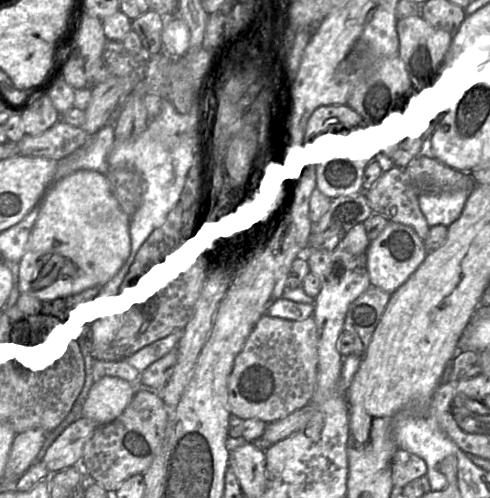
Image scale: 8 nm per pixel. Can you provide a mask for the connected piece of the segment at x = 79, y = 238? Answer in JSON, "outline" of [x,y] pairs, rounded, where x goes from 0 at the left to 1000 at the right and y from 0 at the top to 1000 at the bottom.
{"outline":[[[157,341],[122,359],[106,380],[96,380],[82,408],[86,414],[63,462],[53,504],[35,532],[41,592],[53,590],[92,608],[210,582],[267,508],[265,436],[233,396],[218,353],[188,341]]]}

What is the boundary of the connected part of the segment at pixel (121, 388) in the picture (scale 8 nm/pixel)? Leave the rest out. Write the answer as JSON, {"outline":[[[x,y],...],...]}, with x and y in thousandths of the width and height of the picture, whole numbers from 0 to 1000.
{"outline":[[[212,755],[186,775],[167,833],[210,853],[239,839],[267,807],[278,775],[253,761]]]}

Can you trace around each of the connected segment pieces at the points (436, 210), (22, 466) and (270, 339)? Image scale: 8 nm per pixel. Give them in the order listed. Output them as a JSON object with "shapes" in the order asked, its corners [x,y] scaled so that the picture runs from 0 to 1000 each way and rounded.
{"shapes":[[[[937,382],[898,390],[855,388],[851,406],[876,456],[894,450],[914,456],[941,432],[959,386]]],[[[73,859],[31,873],[8,944],[8,966],[35,968],[37,960],[76,924],[96,869],[88,861]]],[[[537,631],[480,717],[463,763],[467,827],[494,843],[520,839],[551,849],[620,817],[633,807],[647,759],[647,663],[639,637],[588,643]]]]}

